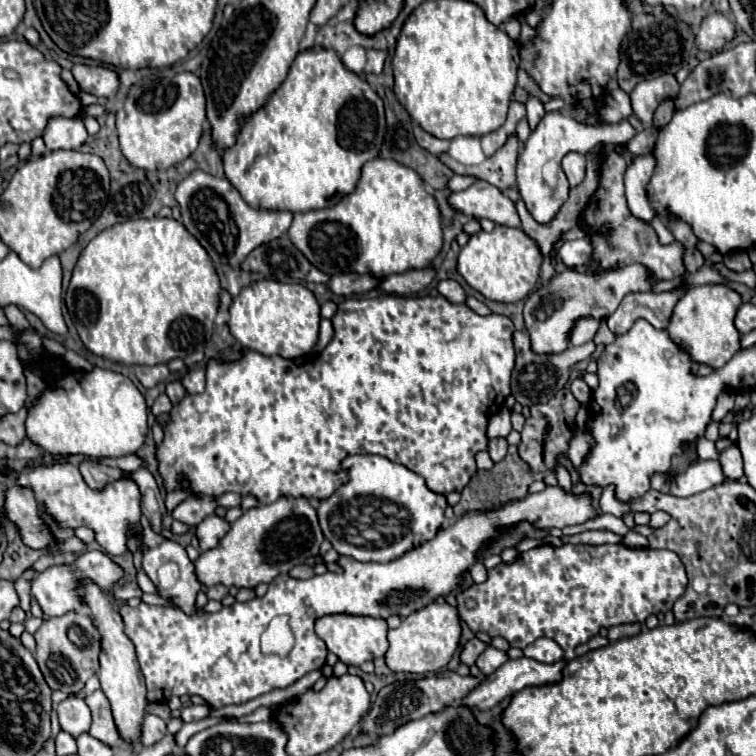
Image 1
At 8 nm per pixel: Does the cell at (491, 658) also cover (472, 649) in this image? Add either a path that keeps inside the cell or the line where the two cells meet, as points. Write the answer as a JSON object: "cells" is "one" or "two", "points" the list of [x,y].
{"cells":"two","points":[[475,666],[476,659],[481,655],[481,652],[484,652],[484,649],[490,646]]}

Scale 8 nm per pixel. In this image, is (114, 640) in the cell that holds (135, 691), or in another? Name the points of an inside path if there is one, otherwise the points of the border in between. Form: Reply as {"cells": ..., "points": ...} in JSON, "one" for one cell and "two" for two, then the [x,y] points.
{"cells":"one","points":[[120,666]]}

